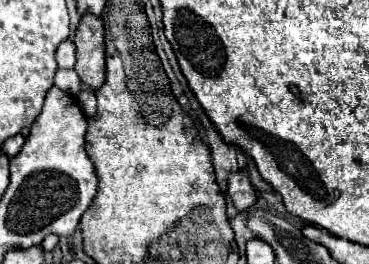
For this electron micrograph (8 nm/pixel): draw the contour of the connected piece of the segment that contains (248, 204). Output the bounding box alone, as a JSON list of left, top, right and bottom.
[228,171,258,213]

